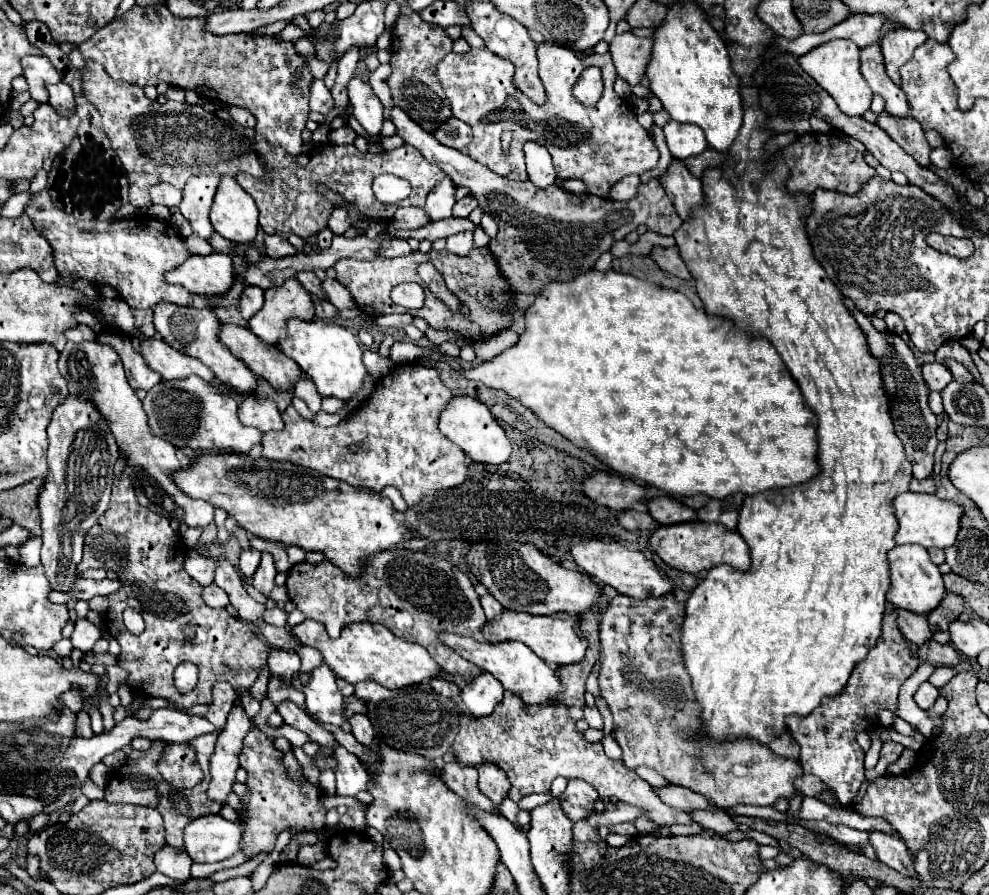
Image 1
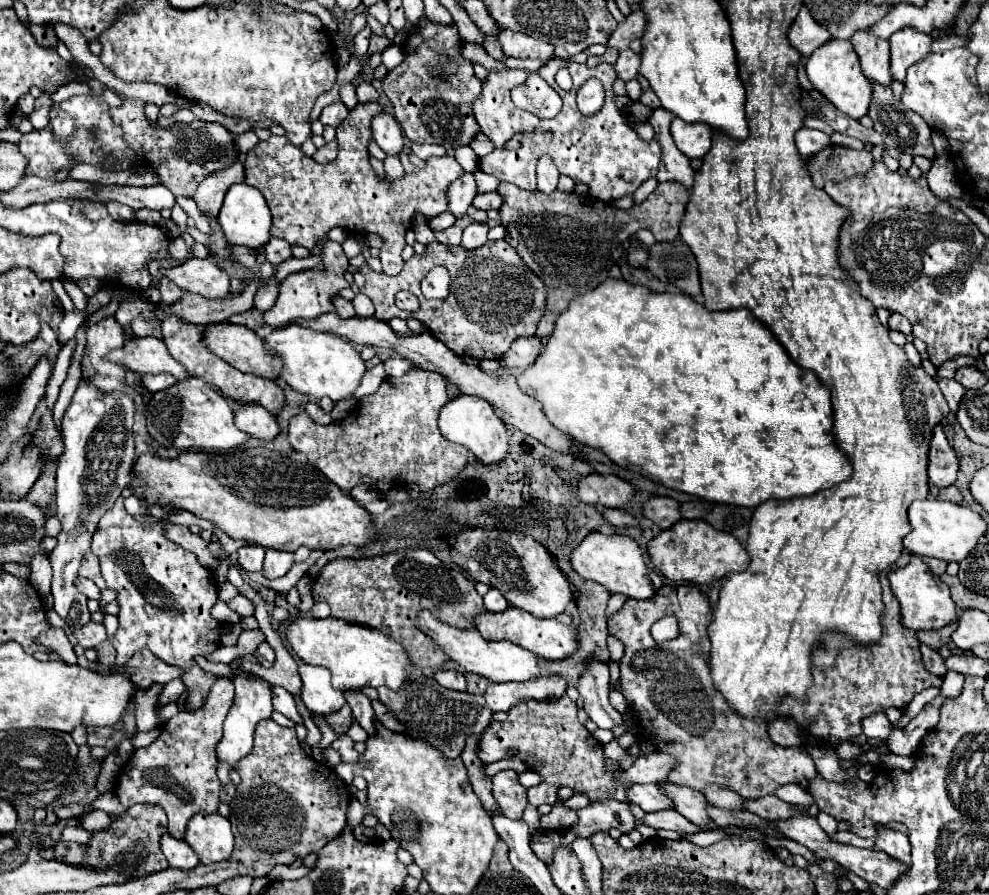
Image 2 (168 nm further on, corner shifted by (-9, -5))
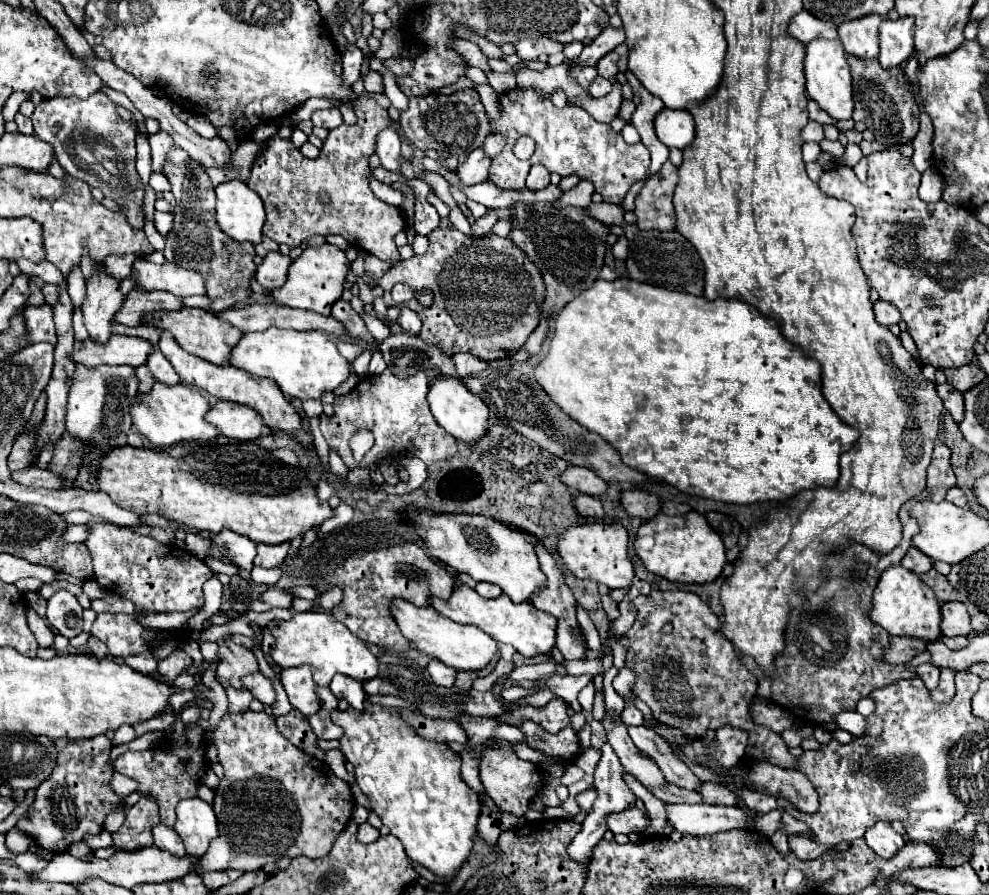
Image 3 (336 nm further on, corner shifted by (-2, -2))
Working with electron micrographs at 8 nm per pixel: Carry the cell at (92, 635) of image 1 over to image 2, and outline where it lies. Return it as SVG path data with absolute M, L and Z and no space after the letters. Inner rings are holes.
M90 621L84 627L76 629L74 637L76 637L78 645L82 645L84 649L90 649L90 647L96 647L98 643L102 643L106 639L106 629L104 629L102 623Z

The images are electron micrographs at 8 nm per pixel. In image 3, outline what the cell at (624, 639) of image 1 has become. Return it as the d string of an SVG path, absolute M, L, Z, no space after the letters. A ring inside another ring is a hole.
M651 590L649 596L637 596L633 606L637 610L635 622L619 642L627 648L625 666L637 676L633 694L651 708L657 722L677 728L689 738L703 738L707 730L735 726L749 734L743 758L797 768L799 760L789 752L783 738L753 722L751 700L757 690L757 676L745 668L733 644L719 634L719 616L697 594ZM667 622L673 624L673 632L661 634L659 630Z

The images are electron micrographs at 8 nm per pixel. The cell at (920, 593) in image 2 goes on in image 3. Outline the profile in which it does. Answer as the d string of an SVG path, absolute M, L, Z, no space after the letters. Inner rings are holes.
M899 564L881 574L873 596L871 616L879 626L885 626L891 636L925 638L927 642L933 642L941 636L941 604L935 598L935 592L919 578L919 574Z

